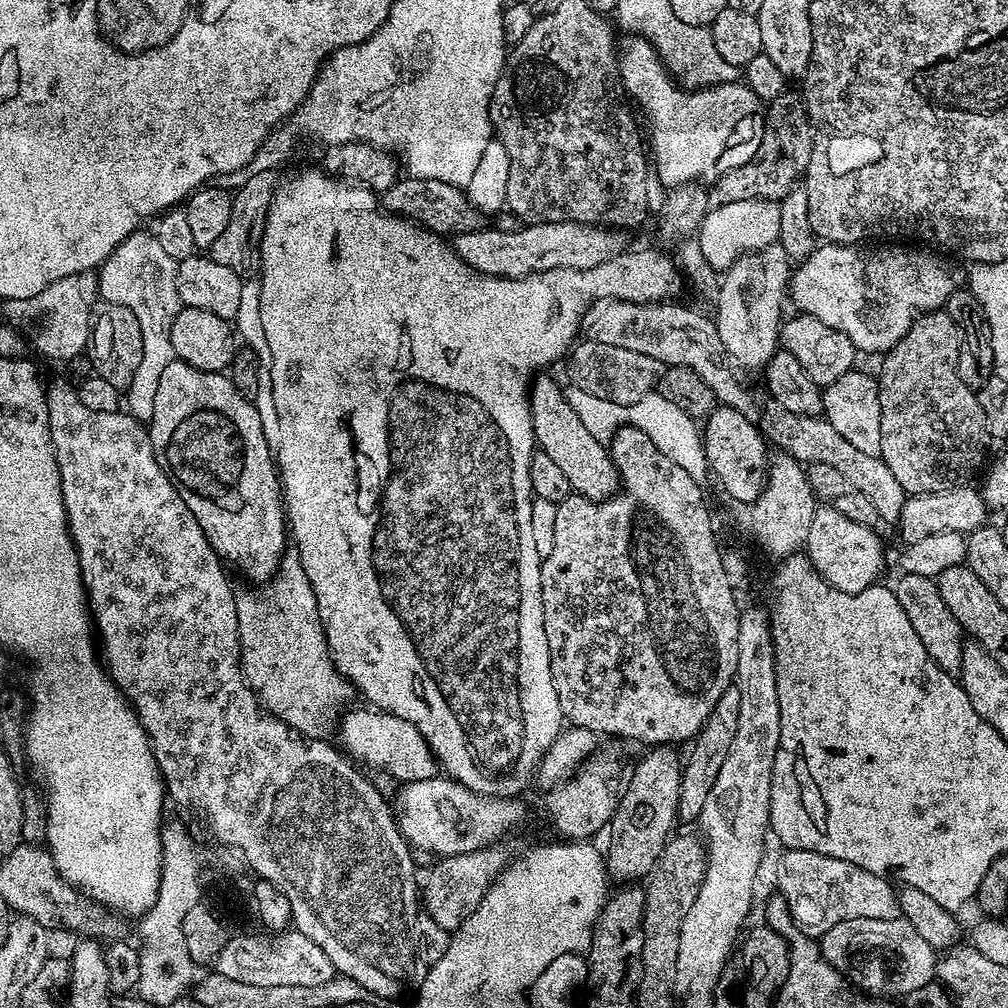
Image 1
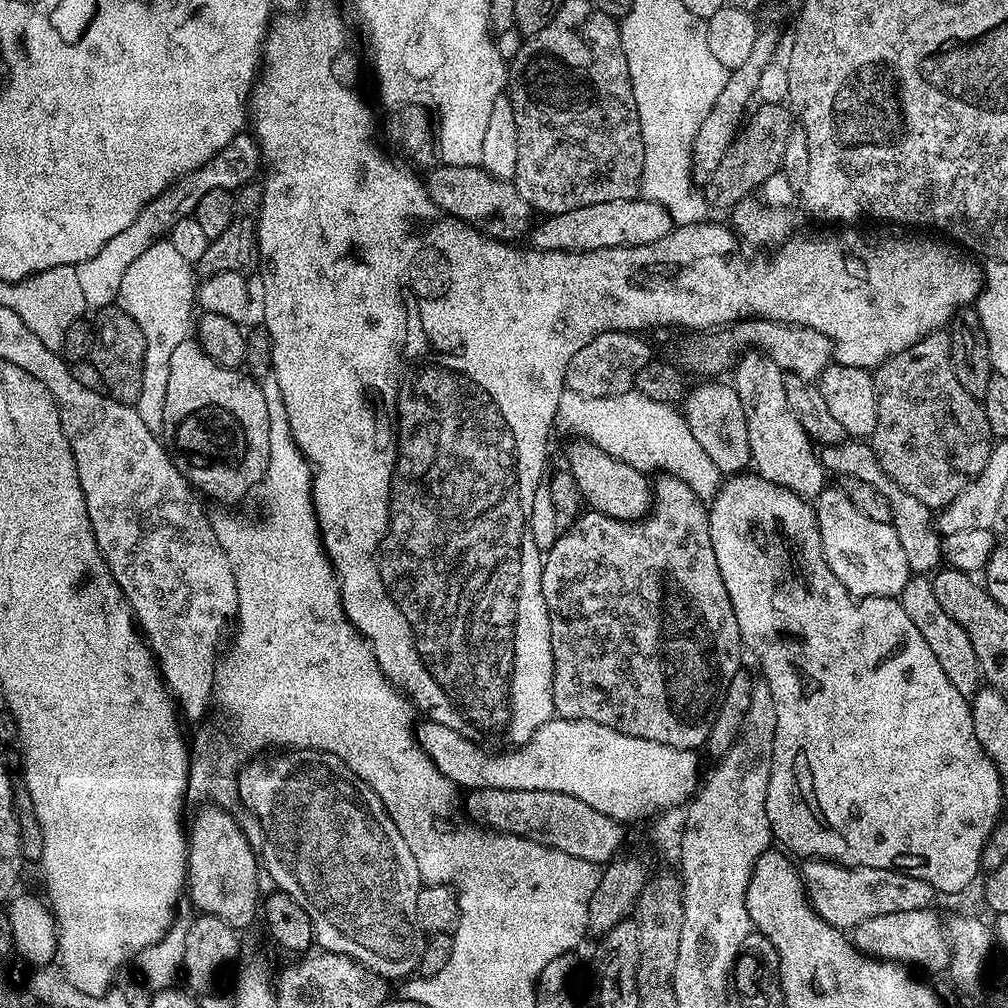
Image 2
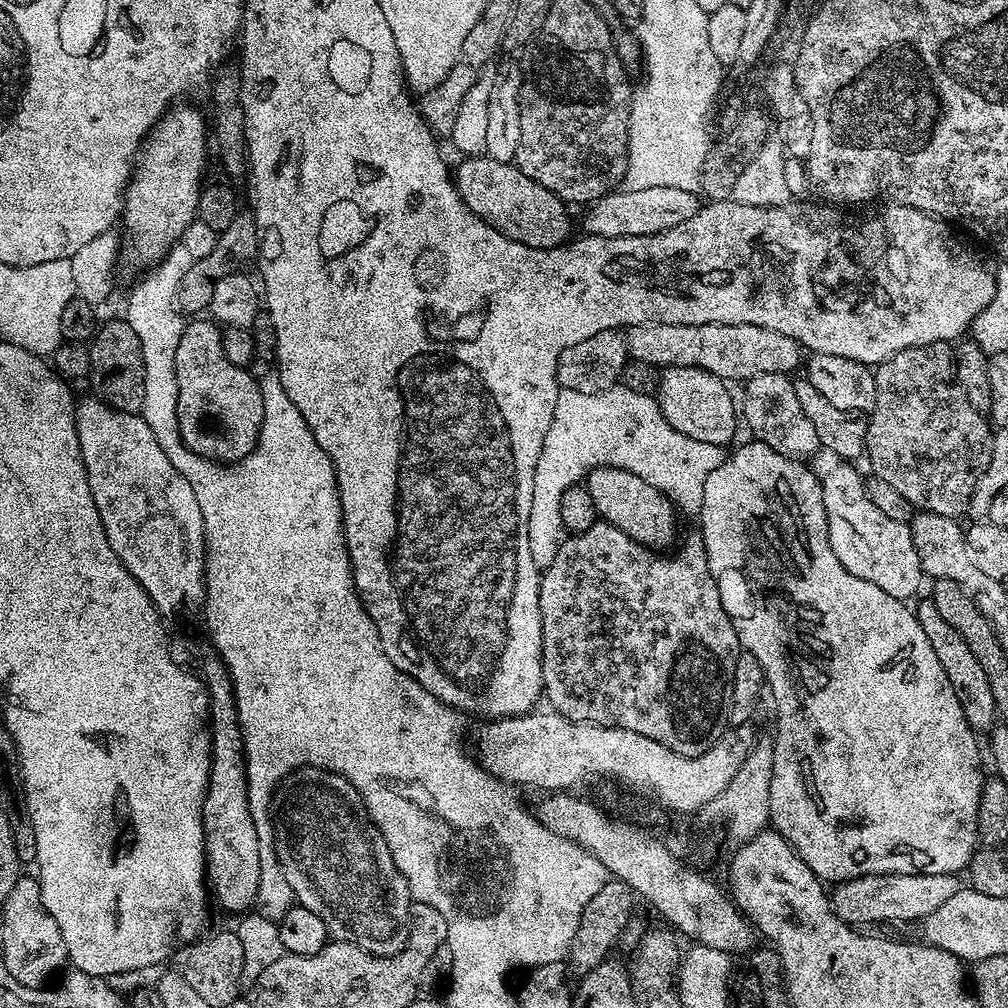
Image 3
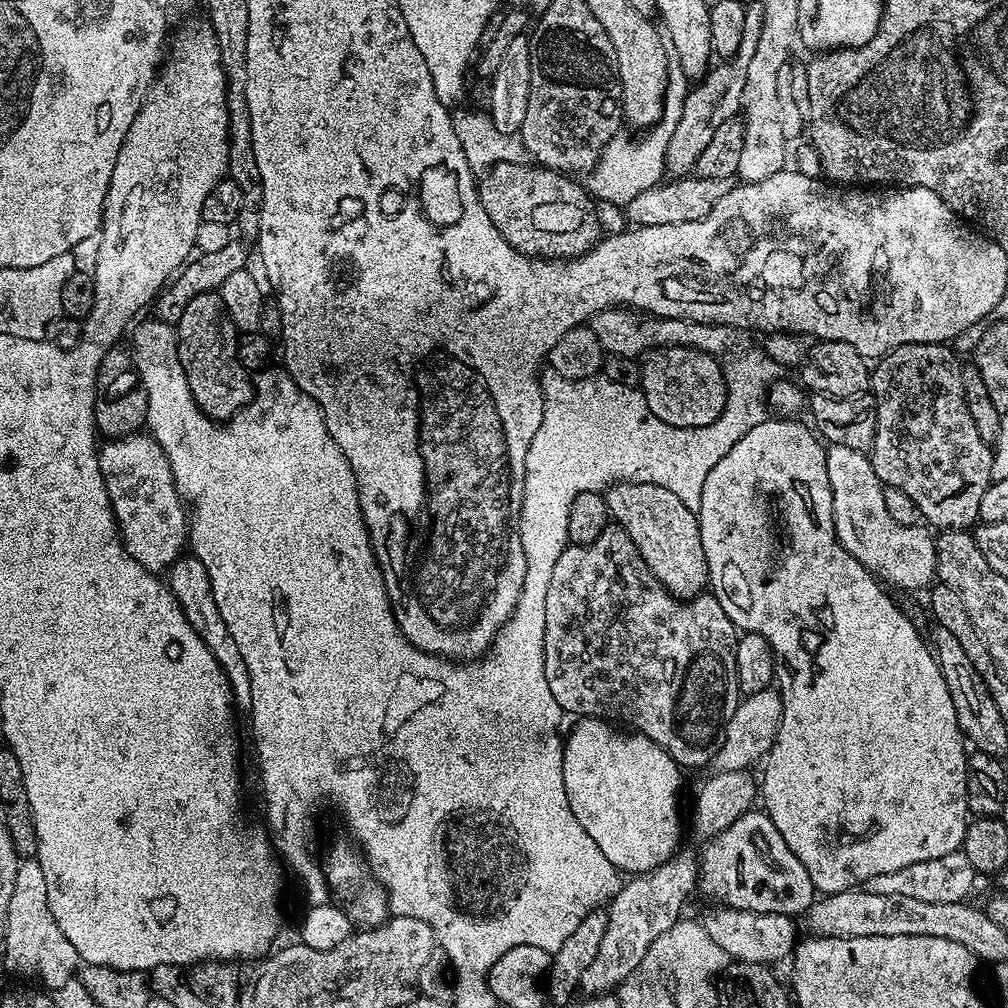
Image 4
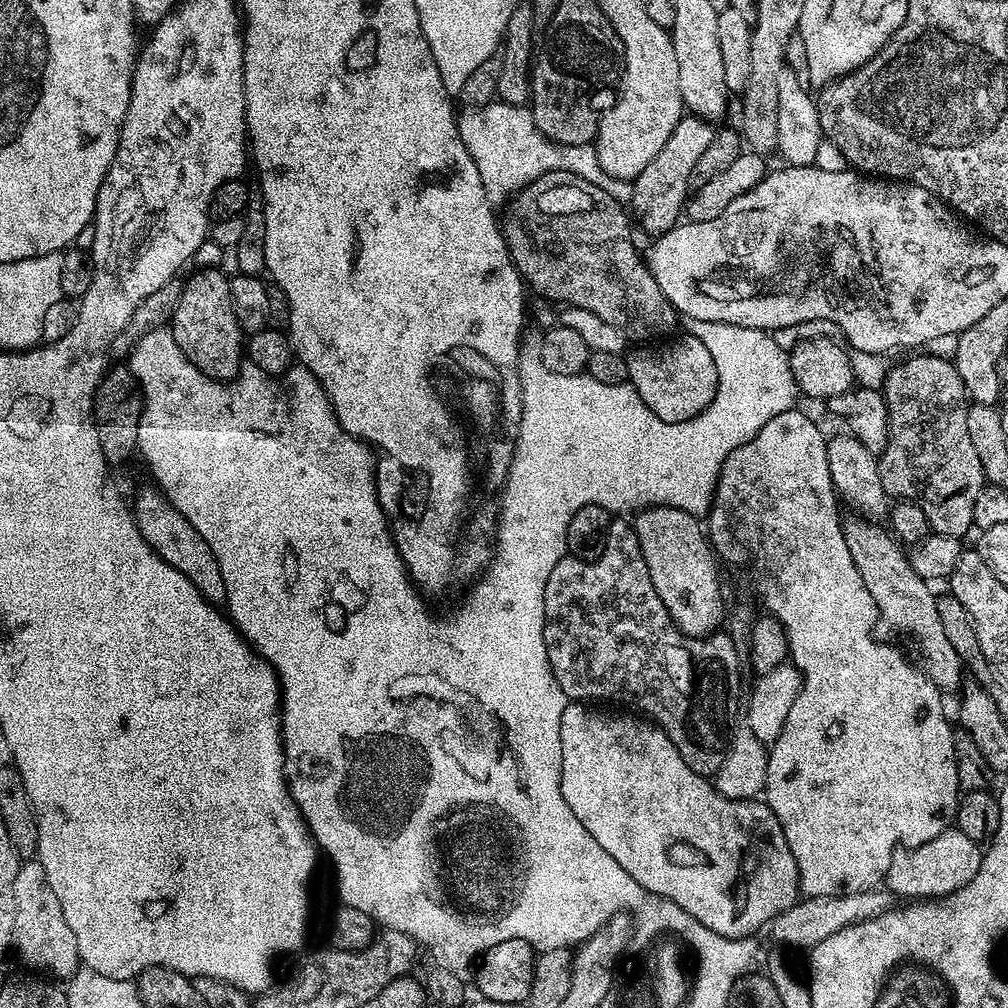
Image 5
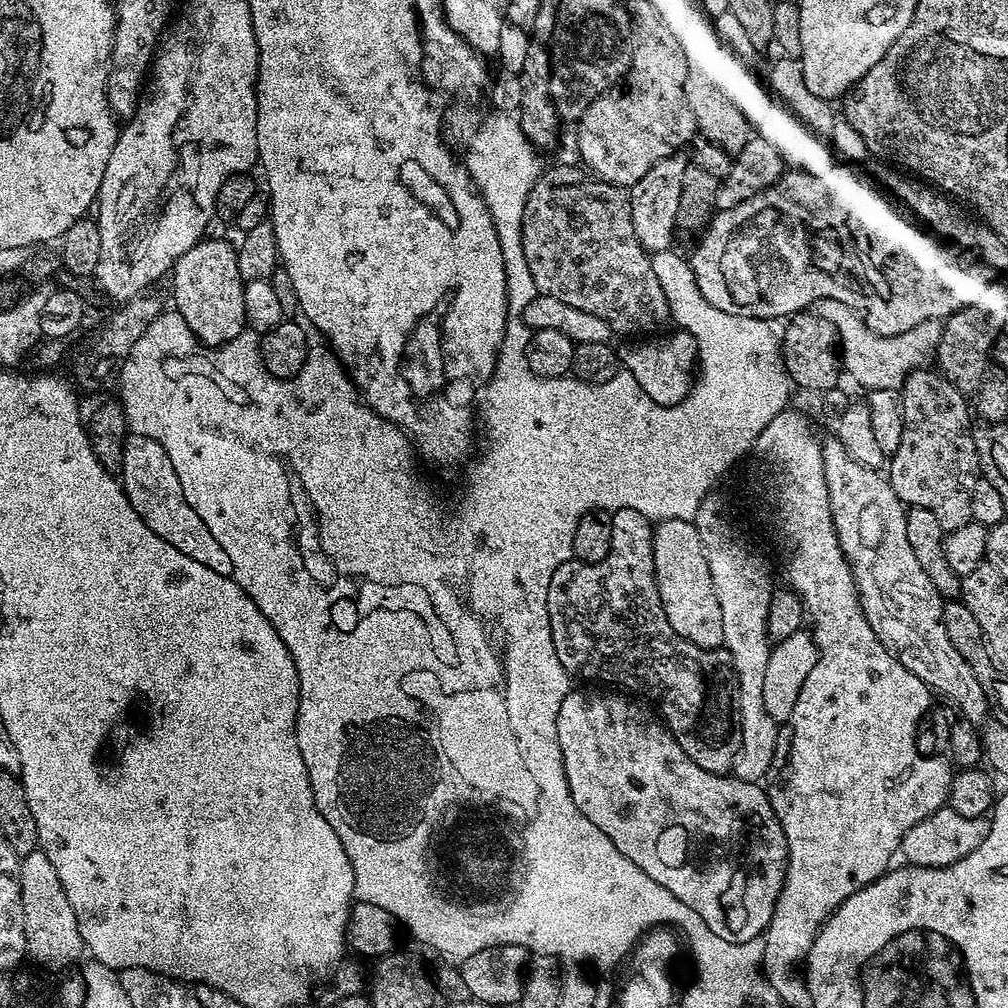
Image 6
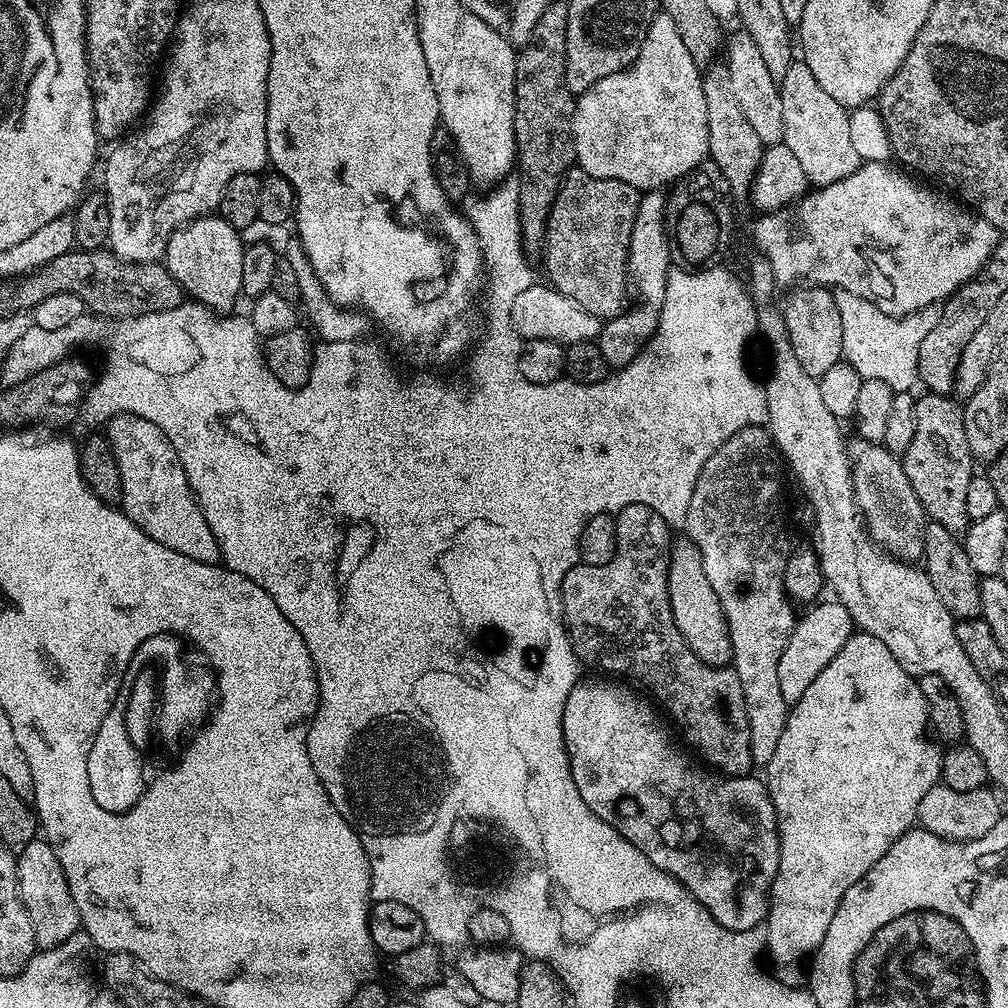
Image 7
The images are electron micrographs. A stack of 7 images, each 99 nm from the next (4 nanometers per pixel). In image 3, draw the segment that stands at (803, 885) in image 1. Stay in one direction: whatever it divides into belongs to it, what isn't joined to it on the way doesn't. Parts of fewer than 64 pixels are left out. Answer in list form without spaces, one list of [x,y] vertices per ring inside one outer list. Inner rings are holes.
[[[874,874],[873,876],[856,876],[852,880],[842,880],[830,892],[830,907],[836,917],[845,924],[861,926],[874,920],[910,920],[919,921],[942,902],[954,898],[962,886],[956,876],[950,874]]]

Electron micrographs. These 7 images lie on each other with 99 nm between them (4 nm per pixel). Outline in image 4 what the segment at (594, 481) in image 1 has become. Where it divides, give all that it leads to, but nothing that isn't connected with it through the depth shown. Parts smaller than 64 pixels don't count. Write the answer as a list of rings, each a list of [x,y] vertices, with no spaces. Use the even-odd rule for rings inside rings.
[[[623,480],[607,489],[603,497],[608,503],[611,519],[622,530],[626,530],[626,534],[630,534],[630,542],[638,546],[638,554],[642,554],[654,578],[662,582],[671,596],[677,600],[692,602],[703,588],[705,591],[709,587],[700,518],[690,510],[690,506],[686,506],[686,502],[682,502],[682,498],[678,498],[678,494],[666,490],[666,486]]]

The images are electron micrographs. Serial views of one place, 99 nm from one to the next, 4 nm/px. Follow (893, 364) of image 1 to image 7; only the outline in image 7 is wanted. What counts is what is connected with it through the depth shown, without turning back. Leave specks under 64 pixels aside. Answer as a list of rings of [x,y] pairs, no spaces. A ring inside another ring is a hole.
[[[924,394],[917,399],[914,439],[905,450],[902,463],[927,519],[933,524],[941,524],[952,536],[960,538],[968,531],[970,523],[966,514],[966,486],[970,486],[974,475],[974,459],[967,445],[964,409],[955,402],[948,394]]]

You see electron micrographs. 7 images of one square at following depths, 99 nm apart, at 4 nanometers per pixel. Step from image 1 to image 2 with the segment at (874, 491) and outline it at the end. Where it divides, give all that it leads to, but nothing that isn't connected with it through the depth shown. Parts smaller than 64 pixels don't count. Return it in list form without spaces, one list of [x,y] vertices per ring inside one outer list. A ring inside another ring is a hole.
[[[845,438],[841,444],[821,447],[818,455],[821,464],[824,465],[825,473],[837,472],[837,477],[849,476],[858,478],[858,482],[867,482],[868,485],[874,486],[874,490],[878,490],[878,494],[882,494],[882,498],[886,498],[886,502],[890,502],[891,525],[896,529],[898,542],[902,542],[902,551],[906,553],[906,562],[913,573],[928,574],[941,567],[942,537],[934,527],[933,509],[918,502],[918,498],[906,494],[906,490],[902,490],[898,482],[894,482],[885,474],[871,443],[860,438]]]

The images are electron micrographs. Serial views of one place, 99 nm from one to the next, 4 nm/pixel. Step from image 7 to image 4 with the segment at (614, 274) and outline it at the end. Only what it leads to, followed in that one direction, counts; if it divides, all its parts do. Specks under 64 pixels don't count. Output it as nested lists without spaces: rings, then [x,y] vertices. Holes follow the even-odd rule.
[[[502,160],[483,173],[478,184],[480,201],[486,214],[490,214],[490,222],[498,226],[514,250],[524,256],[539,256],[545,260],[570,260],[589,252],[602,238],[600,216],[596,213],[597,205],[593,197],[583,183],[575,184],[572,180],[575,179],[571,175],[556,172],[552,168],[541,168],[532,162],[511,164]]]

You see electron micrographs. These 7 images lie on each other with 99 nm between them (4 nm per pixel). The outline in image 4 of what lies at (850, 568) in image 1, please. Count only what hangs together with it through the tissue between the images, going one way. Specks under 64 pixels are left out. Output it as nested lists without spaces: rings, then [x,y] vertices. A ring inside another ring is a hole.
[[[828,444],[826,474],[830,474],[834,498],[834,526],[846,551],[873,577],[880,579],[881,576],[886,583],[900,588],[927,589],[936,580],[936,536],[920,524],[902,526],[890,518],[869,453],[850,450],[850,446],[841,444]]]

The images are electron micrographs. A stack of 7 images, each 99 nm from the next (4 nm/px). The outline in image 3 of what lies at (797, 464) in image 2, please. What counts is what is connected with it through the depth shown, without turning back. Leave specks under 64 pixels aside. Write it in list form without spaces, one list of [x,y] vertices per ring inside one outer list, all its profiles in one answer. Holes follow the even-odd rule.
[[[775,372],[762,374],[750,378],[743,385],[744,406],[742,402],[742,420],[753,433],[755,439],[761,440],[776,452],[793,458],[809,458],[818,452],[820,443],[818,434],[814,434],[814,426],[810,418],[802,412],[802,405],[798,402],[796,386],[791,375]]]

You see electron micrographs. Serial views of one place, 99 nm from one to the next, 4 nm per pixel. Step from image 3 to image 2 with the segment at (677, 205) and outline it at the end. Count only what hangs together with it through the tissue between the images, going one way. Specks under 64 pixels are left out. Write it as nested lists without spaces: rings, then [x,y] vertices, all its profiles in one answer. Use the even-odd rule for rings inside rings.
[[[643,198],[598,202],[594,206],[566,210],[557,216],[545,215],[541,220],[544,221],[530,232],[531,247],[539,252],[593,252],[626,245],[648,245],[665,237],[674,227],[670,212]]]

